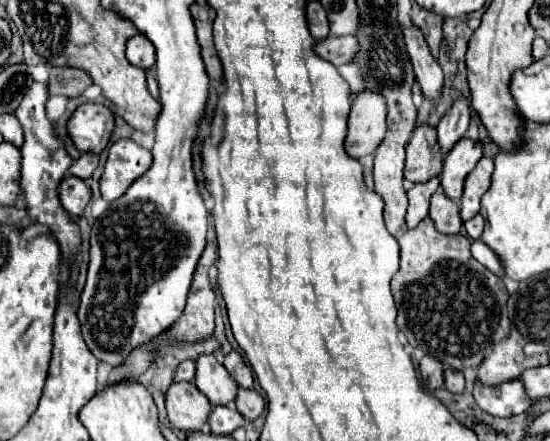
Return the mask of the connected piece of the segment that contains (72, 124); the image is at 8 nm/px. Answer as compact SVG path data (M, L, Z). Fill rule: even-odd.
M83 103L67 121L67 135L79 151L101 153L113 131L113 113L105 105Z

